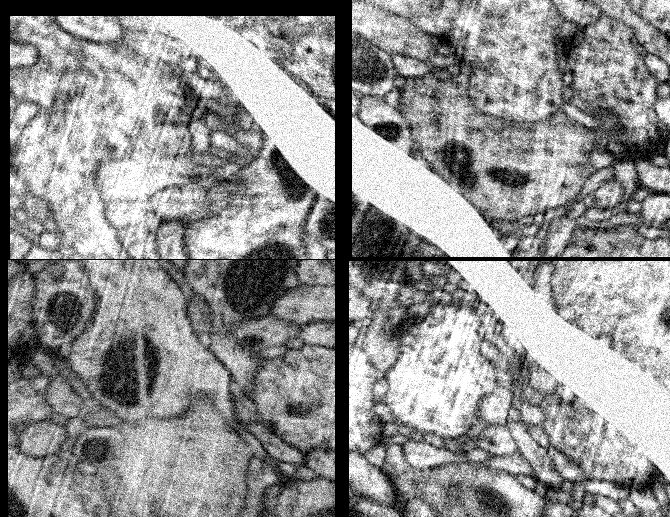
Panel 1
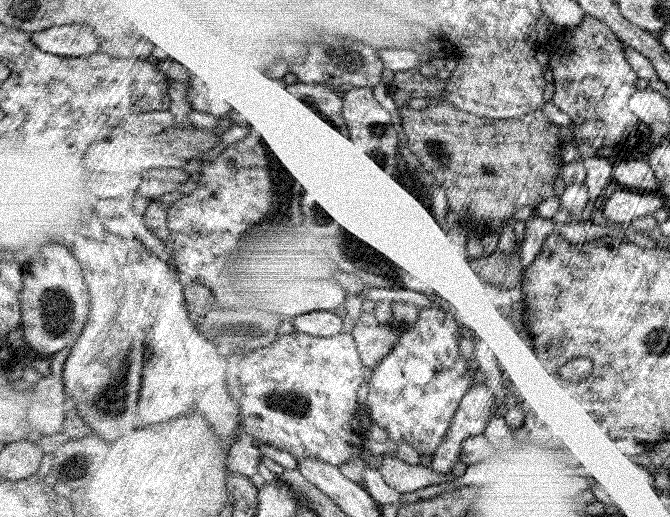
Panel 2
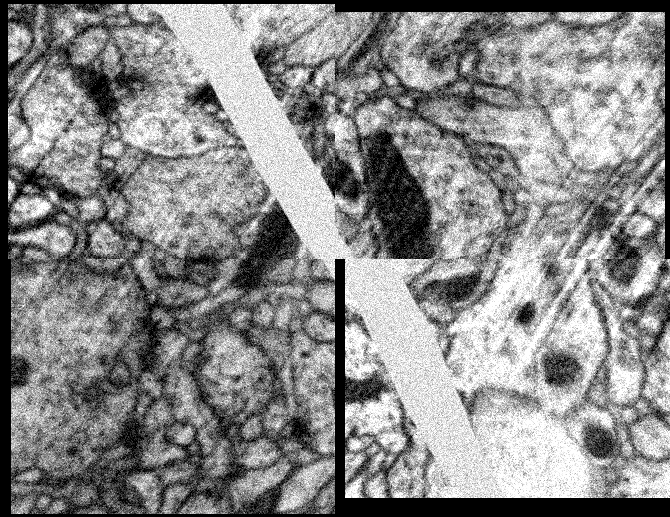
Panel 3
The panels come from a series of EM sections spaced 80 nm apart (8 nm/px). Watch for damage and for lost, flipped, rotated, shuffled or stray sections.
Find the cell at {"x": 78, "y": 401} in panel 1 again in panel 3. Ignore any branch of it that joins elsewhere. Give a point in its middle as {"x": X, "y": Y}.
{"x": 626, "y": 374}

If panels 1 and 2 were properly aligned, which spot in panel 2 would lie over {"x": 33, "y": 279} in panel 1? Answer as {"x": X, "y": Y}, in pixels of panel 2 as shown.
{"x": 22, "y": 273}

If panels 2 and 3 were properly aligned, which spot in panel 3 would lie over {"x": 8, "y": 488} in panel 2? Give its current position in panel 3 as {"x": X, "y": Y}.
{"x": 661, "y": 464}

